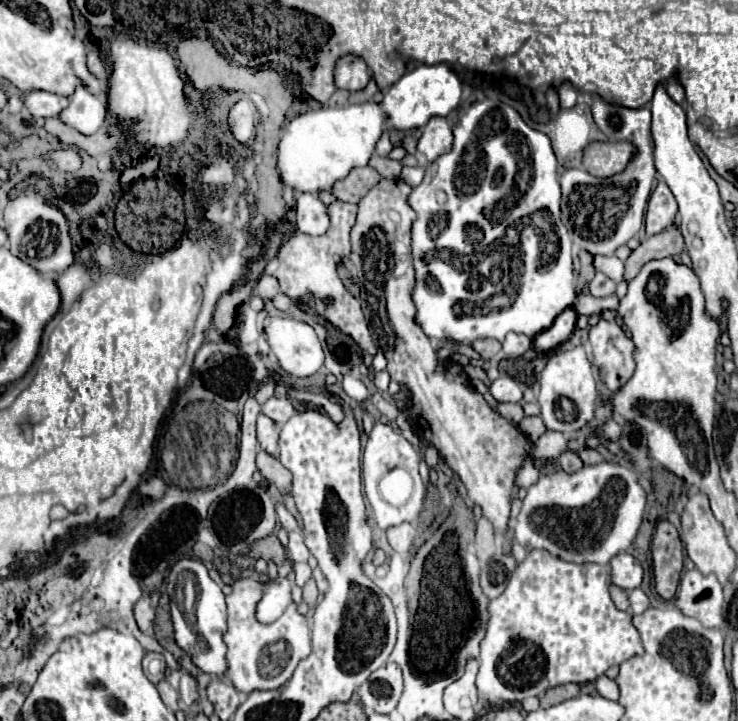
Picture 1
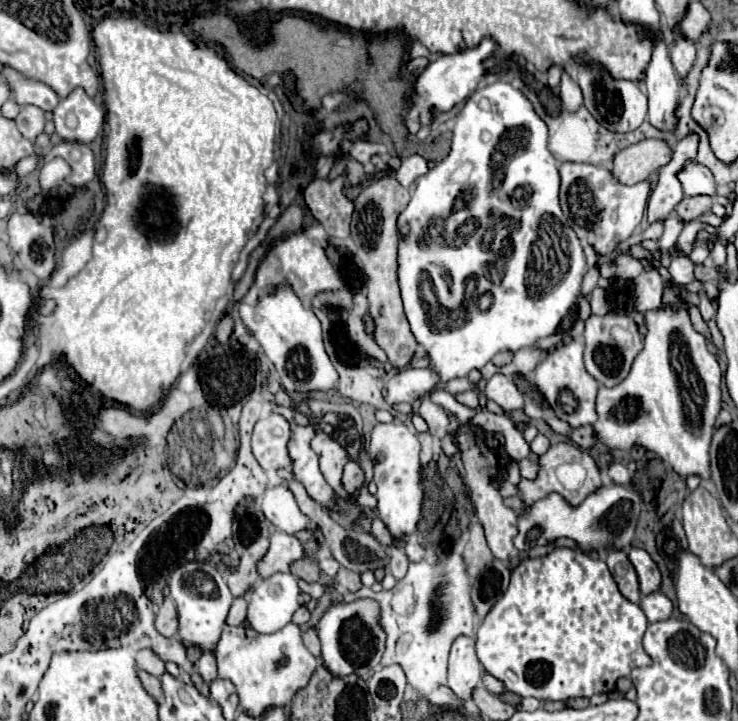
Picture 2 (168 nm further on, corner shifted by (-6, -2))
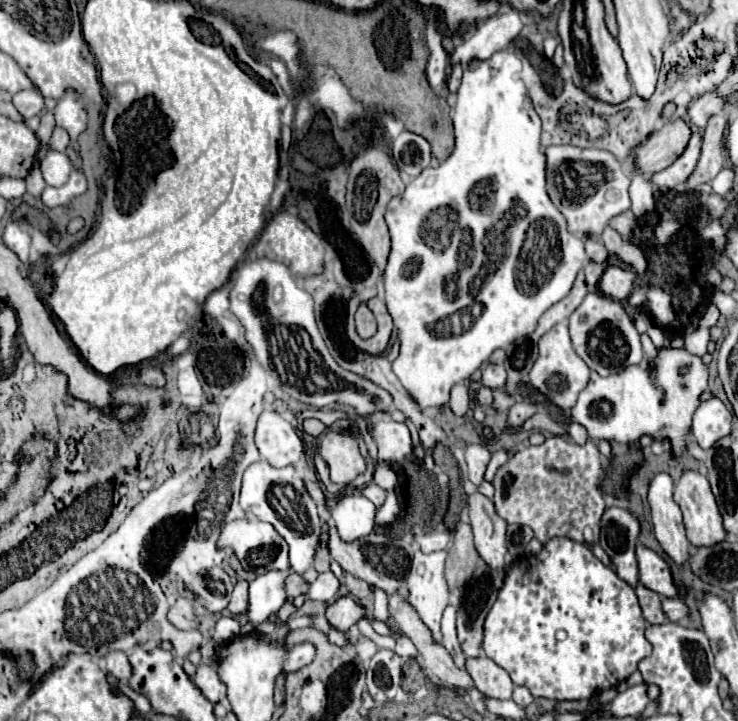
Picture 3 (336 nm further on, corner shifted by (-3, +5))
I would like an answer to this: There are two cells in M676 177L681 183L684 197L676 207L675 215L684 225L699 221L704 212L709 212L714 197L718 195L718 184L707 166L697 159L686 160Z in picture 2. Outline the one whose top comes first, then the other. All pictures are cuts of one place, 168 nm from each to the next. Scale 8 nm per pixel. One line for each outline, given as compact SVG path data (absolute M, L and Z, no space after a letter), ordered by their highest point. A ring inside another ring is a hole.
M697 159L686 160L685 165L678 170L676 177L681 183L684 197L718 195L718 184L707 166L703 166Z
M710 196L683 197L676 207L675 215L684 225L699 221L704 212L709 212L714 199Z

